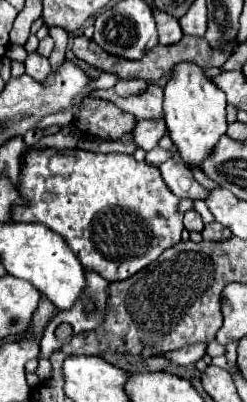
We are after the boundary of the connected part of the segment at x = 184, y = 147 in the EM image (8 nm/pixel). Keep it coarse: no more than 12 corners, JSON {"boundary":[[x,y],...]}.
{"boundary":[[179,63],[163,99],[167,133],[201,169],[225,135],[225,93]]}

